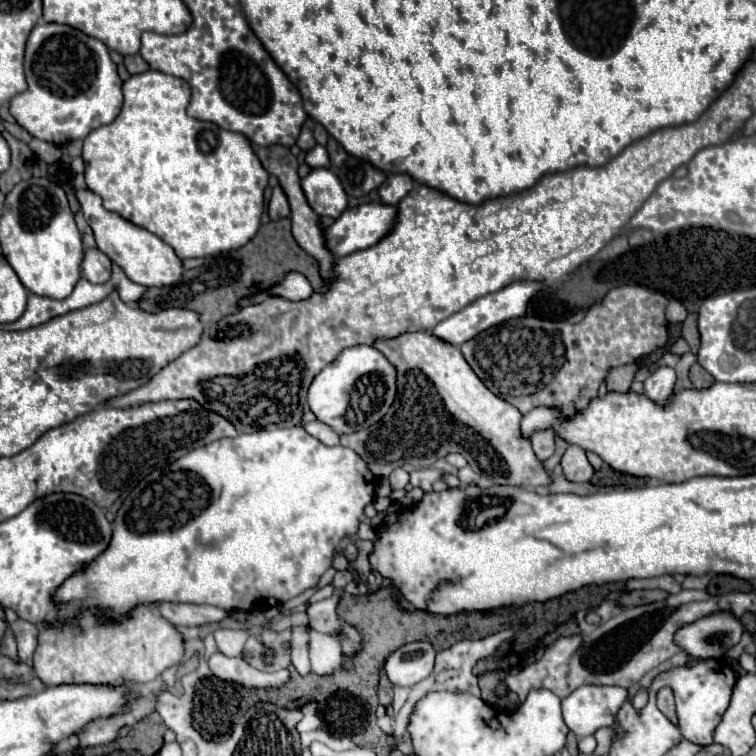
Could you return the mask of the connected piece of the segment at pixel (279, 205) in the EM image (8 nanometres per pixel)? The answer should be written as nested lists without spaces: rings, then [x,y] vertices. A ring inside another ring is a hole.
[[[281,187],[273,189],[273,197],[269,201],[269,217],[271,217],[271,221],[289,217],[289,203],[287,203],[287,197]]]

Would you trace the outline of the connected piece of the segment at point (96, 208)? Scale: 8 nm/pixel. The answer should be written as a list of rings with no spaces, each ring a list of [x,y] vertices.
[[[89,189],[77,191],[77,199],[81,203],[81,211],[83,211],[87,223],[93,229],[93,235],[95,235],[95,241],[97,241],[97,249],[107,253],[107,257],[115,265],[119,265],[123,269],[123,273],[133,283],[139,283],[139,285],[145,285],[145,287],[163,287],[163,285],[177,283],[181,279],[183,263],[165,241],[161,241],[151,231],[147,231],[147,229],[123,219],[121,215],[117,215],[113,211],[107,211],[103,207],[101,197],[95,195]]]

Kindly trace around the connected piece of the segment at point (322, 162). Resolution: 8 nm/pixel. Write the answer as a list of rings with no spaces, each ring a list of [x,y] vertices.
[[[315,145],[309,153],[307,153],[307,157],[305,157],[305,161],[311,165],[311,167],[331,167],[331,161],[329,161],[329,155],[327,155],[327,149],[323,147],[323,145]]]

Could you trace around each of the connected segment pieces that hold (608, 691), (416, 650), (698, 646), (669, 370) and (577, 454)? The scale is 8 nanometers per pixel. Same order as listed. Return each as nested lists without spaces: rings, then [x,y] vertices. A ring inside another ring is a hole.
[[[583,685],[581,689],[573,691],[563,699],[563,719],[567,727],[577,737],[593,735],[601,727],[611,727],[615,721],[615,715],[619,713],[619,707],[629,699],[629,691],[623,687],[597,687],[597,685]]]
[[[415,641],[399,647],[387,657],[385,671],[393,685],[411,687],[427,677],[435,667],[435,647],[429,641]]]
[[[731,611],[705,615],[695,623],[687,623],[675,631],[675,645],[693,659],[721,659],[727,649],[735,647],[745,633],[741,619]]]
[[[657,367],[643,383],[645,393],[655,401],[655,403],[665,403],[669,395],[675,389],[675,371],[673,367]]]
[[[569,445],[561,459],[563,475],[573,483],[587,483],[593,475],[593,467],[585,457],[585,451],[577,445]]]

